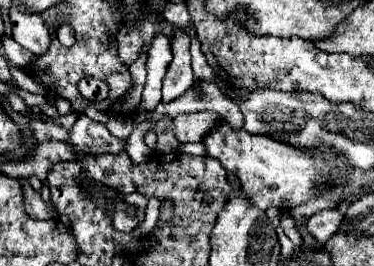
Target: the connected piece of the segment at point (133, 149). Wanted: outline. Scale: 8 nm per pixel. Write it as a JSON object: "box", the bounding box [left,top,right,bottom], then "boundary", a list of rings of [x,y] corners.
{"box":[126,119,154,163],"boundary":[[[144,119],[142,123],[136,123],[134,125],[130,137],[126,139],[126,151],[128,151],[128,155],[130,155],[130,159],[134,163],[144,163],[152,155],[152,151],[144,143],[144,135],[148,131],[152,131],[152,129],[154,129],[152,119]]]}

